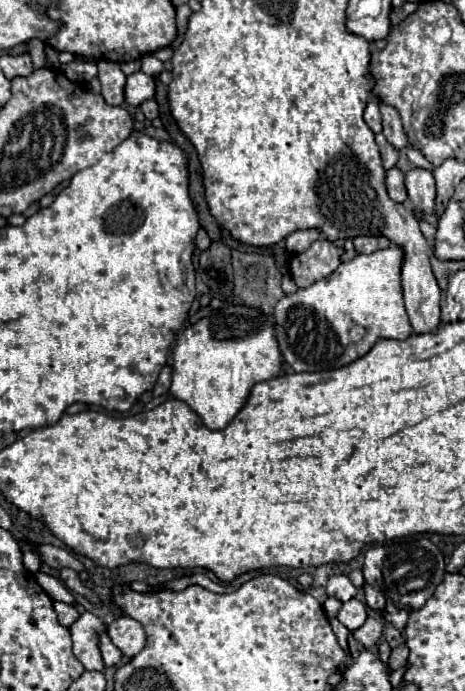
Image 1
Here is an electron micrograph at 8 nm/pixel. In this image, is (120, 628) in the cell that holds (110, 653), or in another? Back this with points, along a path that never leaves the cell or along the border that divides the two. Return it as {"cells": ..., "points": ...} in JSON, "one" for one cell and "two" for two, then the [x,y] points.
{"cells":"two","points":[[107,631],[108,636],[112,641],[112,644],[114,644],[114,646],[116,646],[116,648],[118,648],[120,652],[122,652],[123,656]]}

